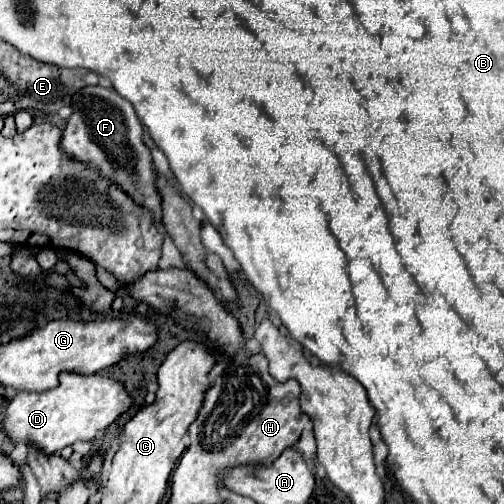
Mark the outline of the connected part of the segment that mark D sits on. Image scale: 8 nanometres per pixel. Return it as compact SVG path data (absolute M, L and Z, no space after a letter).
M63 372L59 382L61 384L57 388L39 394L19 392L15 398L11 398L5 408L1 432L9 436L13 444L23 440L25 444L33 444L43 454L55 454L79 440L93 440L97 430L107 428L131 406L131 398L125 392L123 384L111 378L99 374L73 376L69 372Z

